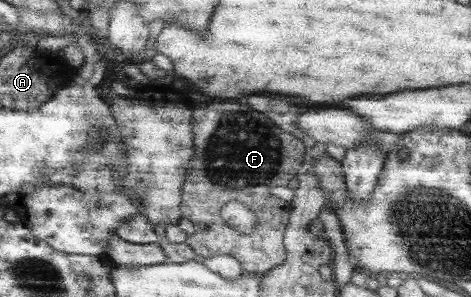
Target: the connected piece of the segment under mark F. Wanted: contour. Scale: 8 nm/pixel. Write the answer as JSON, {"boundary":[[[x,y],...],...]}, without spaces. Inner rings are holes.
{"boundary":[[[212,103],[208,107],[196,107],[194,111],[193,132],[195,135],[195,150],[193,168],[189,171],[183,187],[183,215],[190,220],[195,232],[188,236],[187,242],[197,255],[204,258],[213,255],[229,255],[240,261],[244,273],[264,275],[271,269],[285,263],[287,248],[285,235],[291,218],[290,202],[278,199],[272,195],[271,189],[276,186],[286,186],[298,175],[303,167],[307,148],[304,143],[292,135],[276,127],[266,115],[250,109],[240,103]],[[230,202],[246,204],[257,215],[255,230],[246,235],[230,227],[226,219],[220,219],[220,209]]]}

